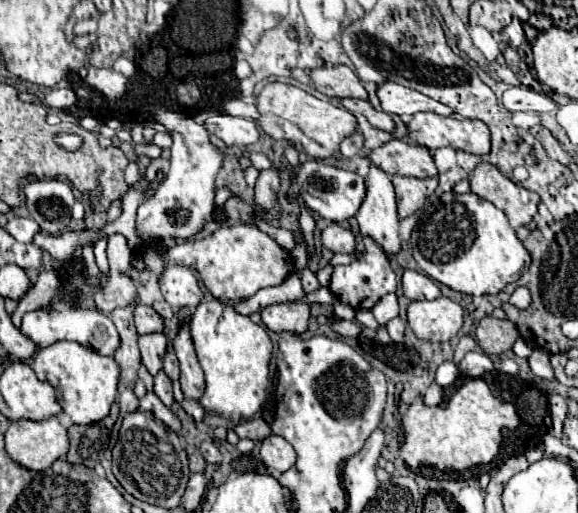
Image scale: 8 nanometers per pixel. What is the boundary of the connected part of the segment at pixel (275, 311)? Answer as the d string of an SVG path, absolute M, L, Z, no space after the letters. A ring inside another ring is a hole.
M321 287L313 293L303 295L297 301L289 301L289 303L277 303L277 305L269 305L261 311L261 319L263 323L279 333L279 331L293 331L293 333L305 333L307 329L307 321L309 321L309 307L313 303L321 303L321 305L331 305L335 301L335 295L331 295L331 291L327 287Z

